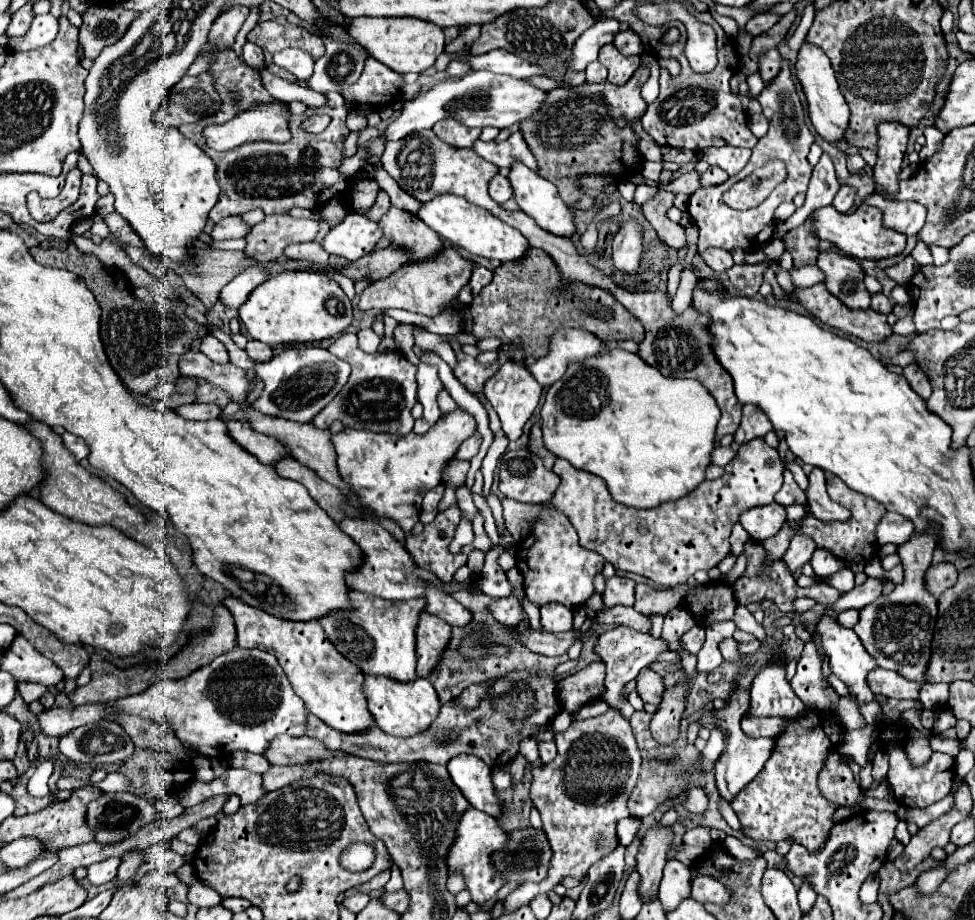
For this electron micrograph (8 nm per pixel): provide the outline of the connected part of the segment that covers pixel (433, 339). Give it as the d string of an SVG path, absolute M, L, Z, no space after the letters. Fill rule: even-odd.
M413 326L415 345L426 351L438 354L452 369L456 367L457 360L449 343L443 341L439 335L420 330Z

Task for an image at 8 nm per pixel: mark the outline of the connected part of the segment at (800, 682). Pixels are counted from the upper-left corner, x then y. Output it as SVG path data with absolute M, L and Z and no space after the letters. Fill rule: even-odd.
M806 628L812 640L804 646L804 652L798 660L798 668L794 678L790 680L796 696L812 708L834 710L838 706L840 696L830 686L828 678L822 674L822 656L818 656L818 648L814 644L814 630Z

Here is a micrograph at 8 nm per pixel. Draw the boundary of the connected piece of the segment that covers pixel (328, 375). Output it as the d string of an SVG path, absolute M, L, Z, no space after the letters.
M232 340L226 344L226 348L232 364L240 368L252 368L258 374L258 378L264 382L260 396L252 402L252 408L258 410L260 414L286 418L300 424L312 422L314 416L334 400L334 396L342 390L342 386L350 376L348 364L322 348L300 348L300 350L288 348L282 354L274 356L270 362L262 362L262 364L250 360L248 354L236 348Z

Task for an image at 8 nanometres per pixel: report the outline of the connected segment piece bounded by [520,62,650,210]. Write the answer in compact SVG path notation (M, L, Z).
M640 62L638 70L624 86L612 86L604 82L550 90L544 112L538 112L536 116L532 116L532 120L524 120L524 124L520 124L524 140L532 148L540 170L558 170L558 192L570 208L590 210L594 206L594 198L588 198L576 186L578 174L612 172L618 182L630 180L634 174L638 174L642 166L638 138L630 126L622 130L612 128L612 120L616 120L616 116L628 116L630 122L632 118L644 116L648 104L640 96L640 88L648 80L648 76L648 64Z

